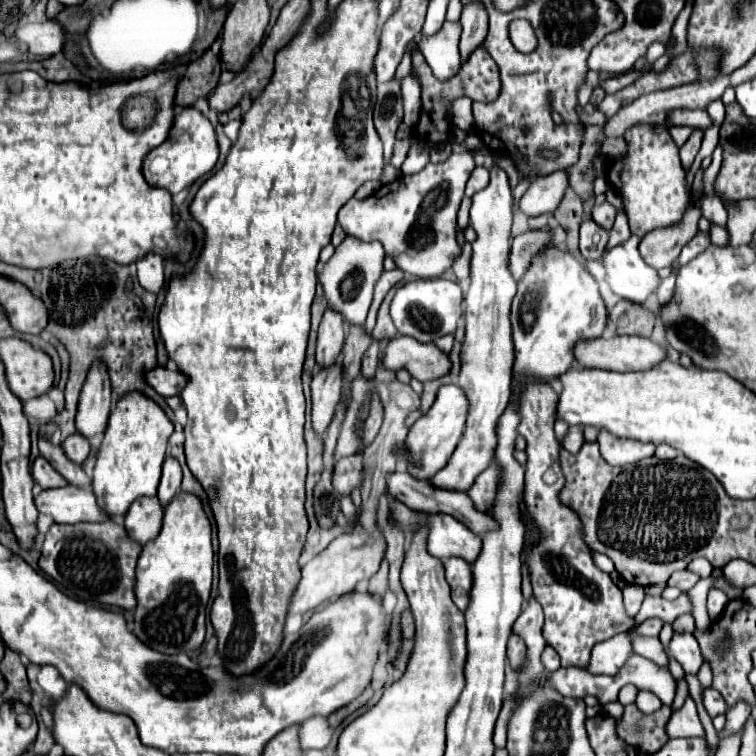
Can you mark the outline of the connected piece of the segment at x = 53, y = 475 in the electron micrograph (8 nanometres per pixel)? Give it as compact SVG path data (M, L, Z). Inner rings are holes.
M37 457L31 465L31 475L35 479L35 483L41 487L41 489L51 489L51 487L65 487L67 481L47 463L45 457Z

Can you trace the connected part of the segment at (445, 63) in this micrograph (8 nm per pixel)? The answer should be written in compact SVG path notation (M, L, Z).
M445 21L439 33L431 37L423 37L419 41L421 53L427 65L431 67L435 79L439 81L447 81L455 77L455 73L459 73L461 69L461 59L457 49L459 35L461 35L461 25Z

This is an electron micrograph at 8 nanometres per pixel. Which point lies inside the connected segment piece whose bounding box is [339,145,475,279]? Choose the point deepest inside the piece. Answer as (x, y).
(414, 218)

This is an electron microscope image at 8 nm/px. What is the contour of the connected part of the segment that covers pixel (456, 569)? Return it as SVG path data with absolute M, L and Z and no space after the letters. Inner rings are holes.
M449 557L443 561L445 575L451 585L453 603L465 611L469 603L469 591L471 591L471 565L461 557Z

